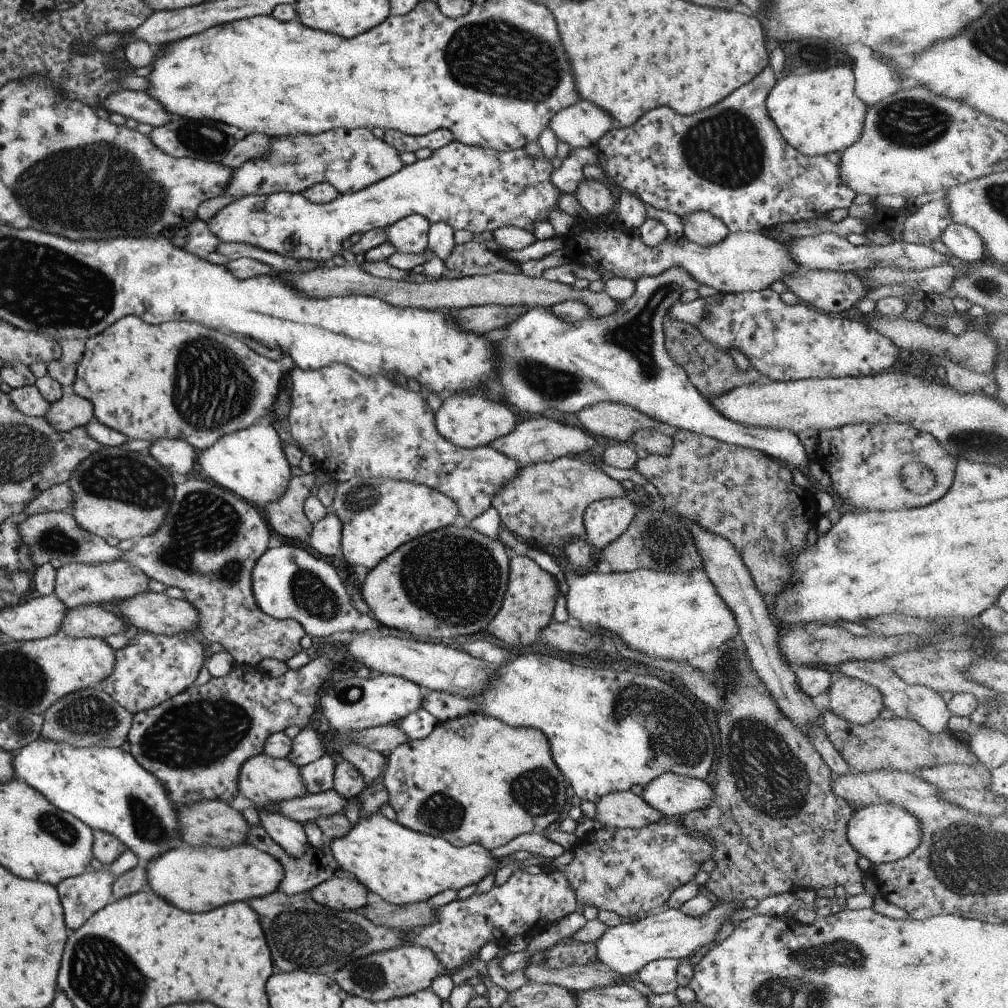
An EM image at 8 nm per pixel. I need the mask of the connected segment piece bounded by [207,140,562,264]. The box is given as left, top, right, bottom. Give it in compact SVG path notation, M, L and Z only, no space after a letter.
M453 140L450 144L432 151L431 156L404 165L396 174L382 179L349 195L340 195L335 201L316 204L303 193L288 191L271 195L246 195L235 200L208 220L209 229L224 243L249 244L267 251L274 251L296 260L310 259L317 263L331 262L334 254L343 254L342 240L351 234L364 234L372 228L386 228L410 215L424 215L431 223L449 224L455 231L468 230L476 236L482 232L493 233L500 227L518 227L527 231L540 221L548 221L548 214L558 208L561 190L551 181L554 172L552 161L545 155L533 158L522 147L500 152L496 149L465 145Z

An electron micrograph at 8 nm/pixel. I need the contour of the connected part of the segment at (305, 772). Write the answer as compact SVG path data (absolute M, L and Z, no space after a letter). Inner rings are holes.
M329 753L322 755L310 764L304 765L301 768L301 775L309 794L313 795L332 789L336 767L337 764Z

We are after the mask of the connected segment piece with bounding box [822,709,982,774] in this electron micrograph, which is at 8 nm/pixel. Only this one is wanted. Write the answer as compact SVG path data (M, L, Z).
M826 709L822 711L822 724L830 742L852 770L858 773L889 770L916 774L927 767L935 767L944 763L982 764L981 760L974 756L969 744L966 746L954 741L951 735L953 732L949 729L942 731L941 734L933 735L914 719L878 717L868 724L855 725Z

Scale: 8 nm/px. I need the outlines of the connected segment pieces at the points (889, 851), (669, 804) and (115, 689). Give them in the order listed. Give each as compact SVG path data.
M879 804L862 806L860 810L853 811L853 815L846 823L846 836L852 848L859 856L864 856L870 860L872 866L881 863L891 863L906 858L920 844L921 828L917 818L904 808L893 804Z
M662 773L643 787L640 796L664 817L685 816L715 801L715 788L710 778L702 780L678 773Z
M131 632L129 636L130 643L115 652L115 669L101 682L100 688L130 714L154 708L185 691L198 678L198 672L205 664L204 648L192 633L167 637Z

